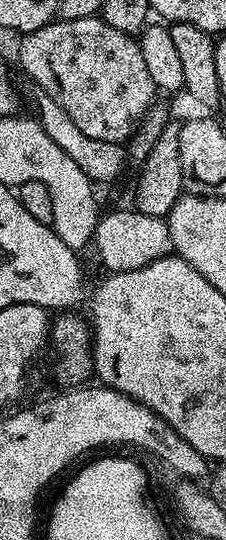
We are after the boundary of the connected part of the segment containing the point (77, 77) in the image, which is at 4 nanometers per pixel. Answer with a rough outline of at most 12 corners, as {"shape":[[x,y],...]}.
{"shape":[[101,16],[25,34],[22,69],[92,139],[155,104],[137,40]]}

